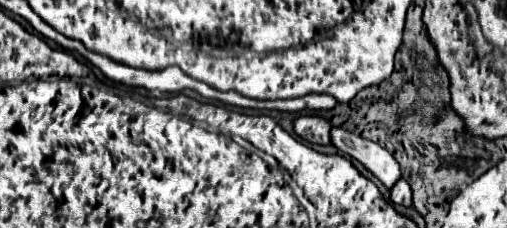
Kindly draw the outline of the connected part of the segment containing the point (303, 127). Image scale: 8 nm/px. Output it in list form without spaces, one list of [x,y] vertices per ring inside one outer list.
[[[298,116],[294,132],[310,144],[330,144],[330,122],[322,116]]]

